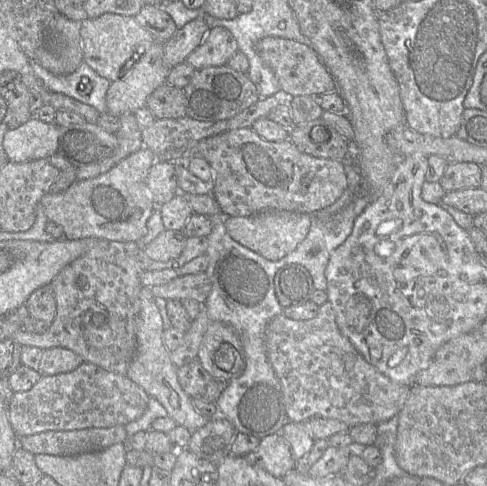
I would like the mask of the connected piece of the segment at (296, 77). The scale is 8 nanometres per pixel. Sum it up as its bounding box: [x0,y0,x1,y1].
[254,36,336,98]

